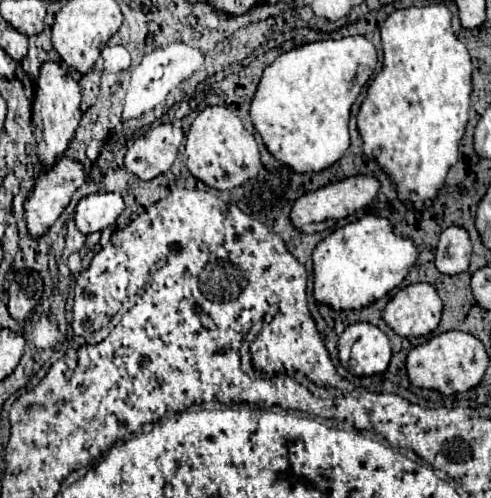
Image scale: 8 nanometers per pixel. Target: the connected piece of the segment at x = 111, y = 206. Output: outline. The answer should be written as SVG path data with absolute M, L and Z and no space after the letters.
M96 192L84 196L74 216L76 228L82 234L92 234L104 230L116 222L116 218L124 212L124 200L114 192Z

